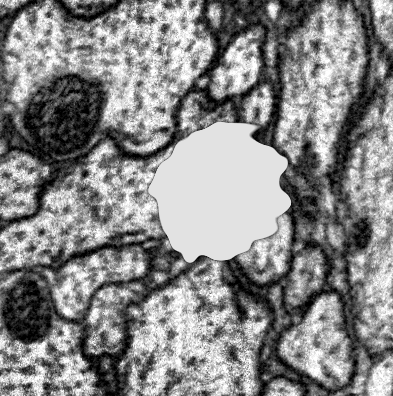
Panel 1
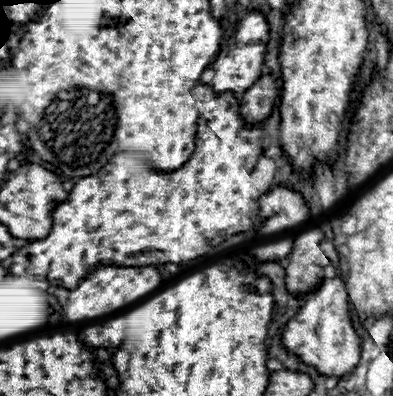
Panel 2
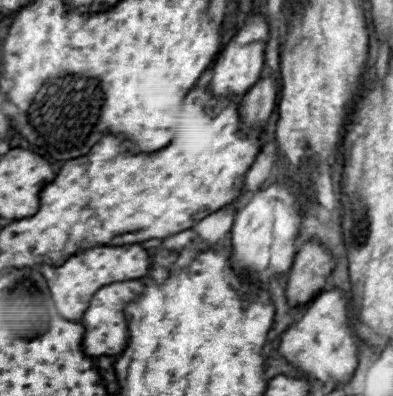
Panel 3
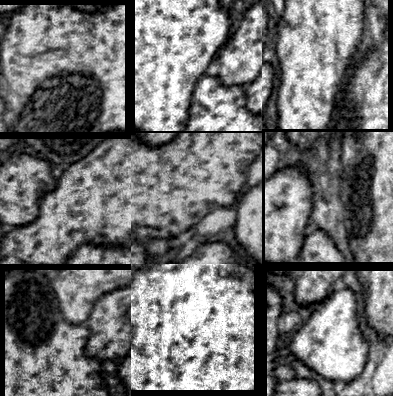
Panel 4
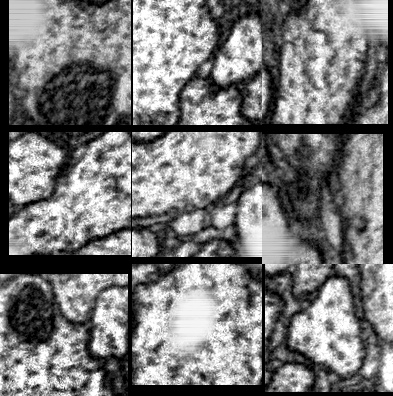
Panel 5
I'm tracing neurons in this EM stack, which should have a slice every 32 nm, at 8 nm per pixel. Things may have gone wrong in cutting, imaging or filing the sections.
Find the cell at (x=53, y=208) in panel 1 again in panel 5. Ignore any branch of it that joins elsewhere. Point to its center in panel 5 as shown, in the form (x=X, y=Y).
(x=107, y=185)

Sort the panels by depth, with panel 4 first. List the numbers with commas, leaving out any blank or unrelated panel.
4, 2, 3, 1, 5

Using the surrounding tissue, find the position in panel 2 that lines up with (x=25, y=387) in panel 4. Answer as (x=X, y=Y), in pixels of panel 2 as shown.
(x=18, y=372)

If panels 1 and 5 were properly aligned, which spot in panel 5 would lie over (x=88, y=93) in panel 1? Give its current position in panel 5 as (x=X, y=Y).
(x=102, y=77)

